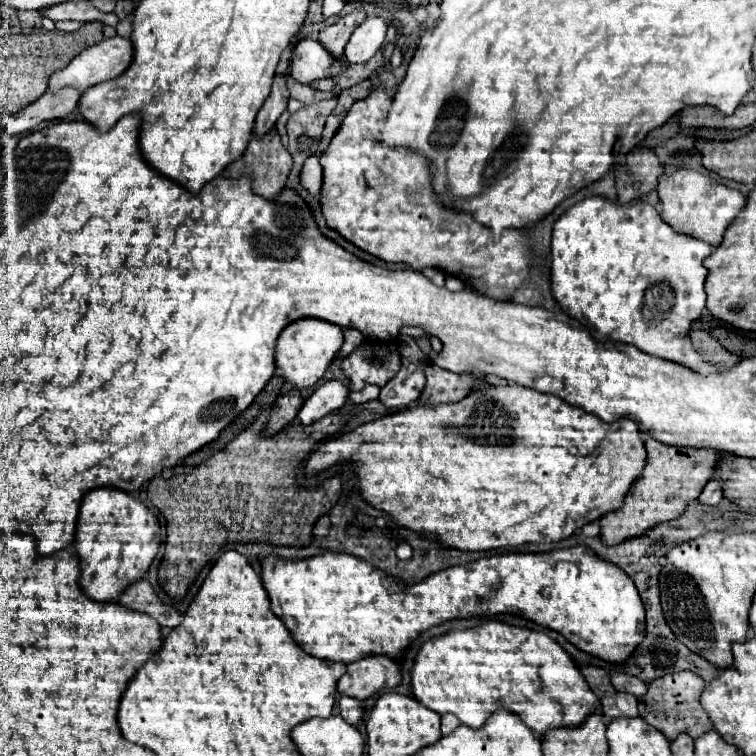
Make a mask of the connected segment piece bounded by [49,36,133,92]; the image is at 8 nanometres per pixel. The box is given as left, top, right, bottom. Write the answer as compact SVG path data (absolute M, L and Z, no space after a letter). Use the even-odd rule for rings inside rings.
M113 36L113 38L105 38L101 40L99 44L91 46L91 48L85 48L79 56L75 56L71 60L71 64L59 72L55 72L49 80L49 90L59 90L63 86L73 86L81 92L85 92L89 86L95 86L99 82L105 82L105 80L111 80L119 74L123 74L129 64L133 60L133 44L131 44L131 38L121 38L121 36Z

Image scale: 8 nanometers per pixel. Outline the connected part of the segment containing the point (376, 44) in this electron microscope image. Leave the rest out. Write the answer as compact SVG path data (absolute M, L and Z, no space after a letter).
M367 18L345 46L345 58L355 64L367 62L383 44L387 22L383 18Z

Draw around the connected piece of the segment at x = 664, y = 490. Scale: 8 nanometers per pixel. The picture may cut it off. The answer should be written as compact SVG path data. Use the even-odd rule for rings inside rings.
M653 438L645 442L645 448L647 448L647 466L641 478L633 484L631 492L625 496L623 506L599 520L601 542L605 546L615 546L629 538L639 538L657 524L679 518L685 512L687 504L695 500L705 488L705 484L711 480L713 468L721 458L721 454L715 450L679 448L663 444Z

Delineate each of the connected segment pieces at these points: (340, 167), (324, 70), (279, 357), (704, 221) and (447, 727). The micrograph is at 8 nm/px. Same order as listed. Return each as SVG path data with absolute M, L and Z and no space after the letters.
M385 88L369 94L365 100L353 104L335 132L327 152L319 158L323 166L323 186L321 186L321 212L329 228L337 230L345 240L355 244L357 248L395 264L409 264L413 270L423 268L439 268L447 274L457 276L465 286L477 290L495 300L511 300L513 292L525 282L529 276L529 246L525 230L503 230L501 234L493 234L489 228L477 224L469 214L449 212L445 210L431 192L427 160L423 156L415 156L415 152L403 152L391 148L377 140L379 126L385 122L391 106L391 98Z
M303 38L293 48L289 72L297 82L309 84L313 80L331 78L331 76L339 74L343 68L345 68L345 62L335 60L317 40Z
M303 318L303 320L291 322L277 338L275 374L297 390L311 388L323 378L325 370L337 356L341 344L343 344L343 330L337 324L317 320L317 318Z
M677 170L671 176L661 176L657 188L659 200L663 204L661 218L675 230L697 240L703 240L711 246L719 246L727 226L735 220L735 216L745 208L745 196L733 188L727 188L715 182L709 176L703 176L695 170Z
M443 714L443 716L441 716L441 732L443 732L443 736L451 734L457 726L459 726L457 716L453 716L453 714Z

